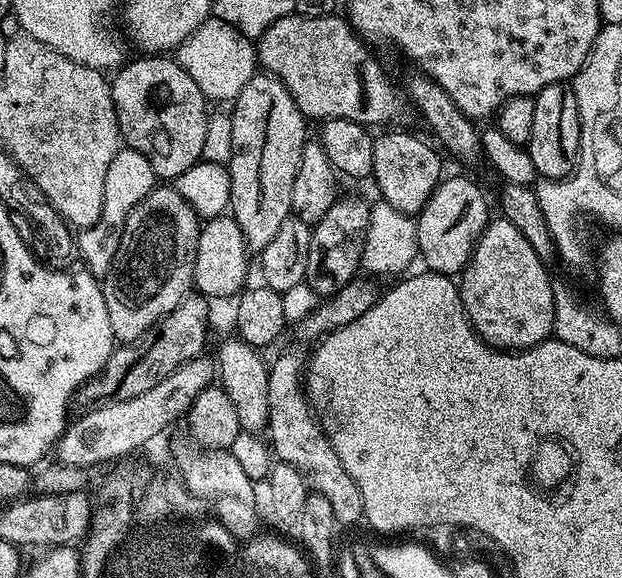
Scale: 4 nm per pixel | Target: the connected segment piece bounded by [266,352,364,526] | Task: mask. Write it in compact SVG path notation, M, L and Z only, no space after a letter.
M284 352L276 361L271 361L268 370L270 414L268 415L268 426L266 429L267 443L271 447L273 457L279 463L294 466L294 470L298 470L298 474L302 474L302 478L308 483L309 489L322 494L322 498L326 498L326 502L330 502L337 525L344 526L344 524L361 523L364 520L364 507L362 506L362 494L358 490L358 482L354 482L354 478L350 478L350 474L346 474L346 466L342 466L342 458L338 458L334 446L330 446L328 435L324 433L319 419L314 415L314 409L308 402L308 394L304 391L302 383L305 371L305 353Z

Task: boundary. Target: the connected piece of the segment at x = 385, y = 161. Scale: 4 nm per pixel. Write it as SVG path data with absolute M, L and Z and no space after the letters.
M384 132L372 142L374 166L371 179L376 180L376 188L380 191L379 199L406 216L415 217L423 210L430 194L442 179L441 153L429 144L422 137L411 136L408 132Z

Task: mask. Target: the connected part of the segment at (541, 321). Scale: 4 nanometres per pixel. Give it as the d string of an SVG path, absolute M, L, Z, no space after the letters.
M503 218L489 219L468 265L458 276L462 306L472 328L493 348L533 348L553 335L556 292L545 261L534 254L534 246Z

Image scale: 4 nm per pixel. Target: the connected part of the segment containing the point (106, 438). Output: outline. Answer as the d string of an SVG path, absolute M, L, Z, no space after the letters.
M197 358L178 366L178 370L169 373L162 382L158 382L158 386L150 386L146 394L138 394L138 398L113 400L111 407L102 409L93 406L80 414L84 416L77 420L75 417L56 442L55 459L61 464L86 470L90 468L90 464L102 464L106 460L126 456L135 448L143 449L144 444L154 438L168 420L181 419L194 398L198 398L198 394L213 383L213 361L204 359Z

